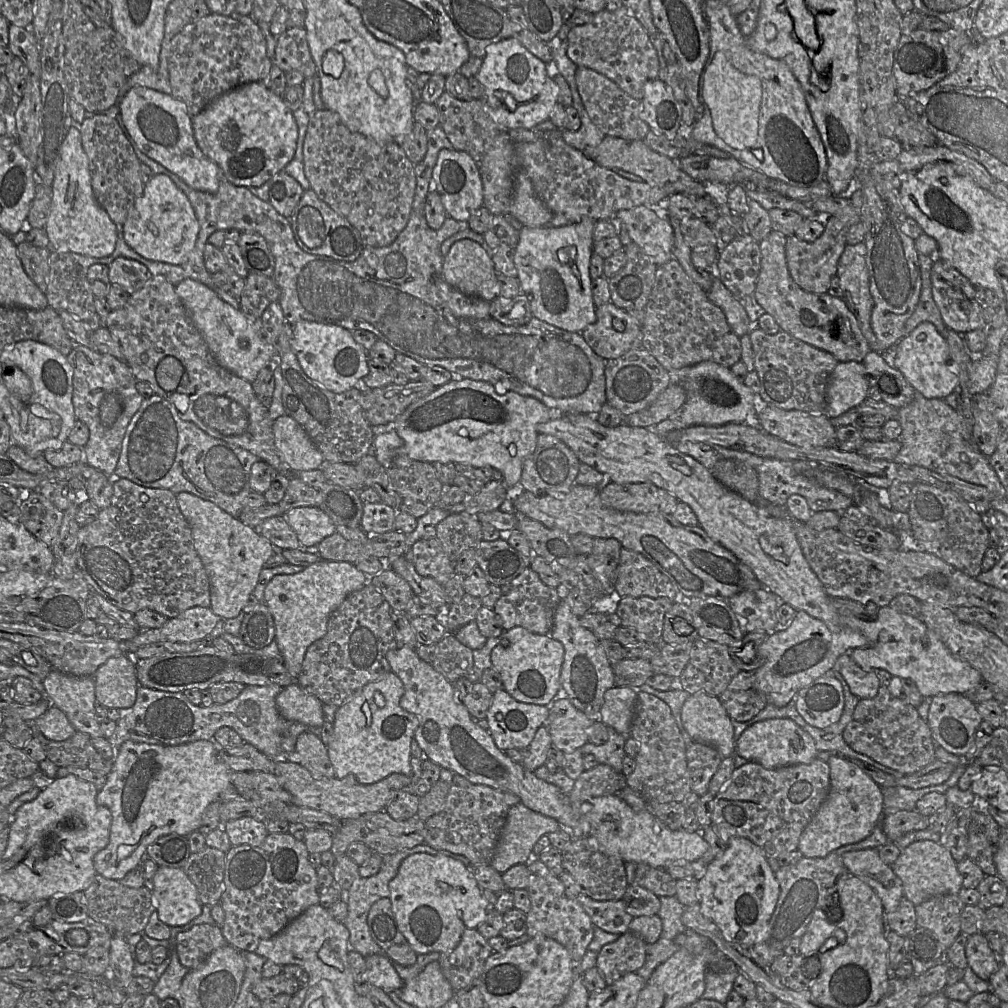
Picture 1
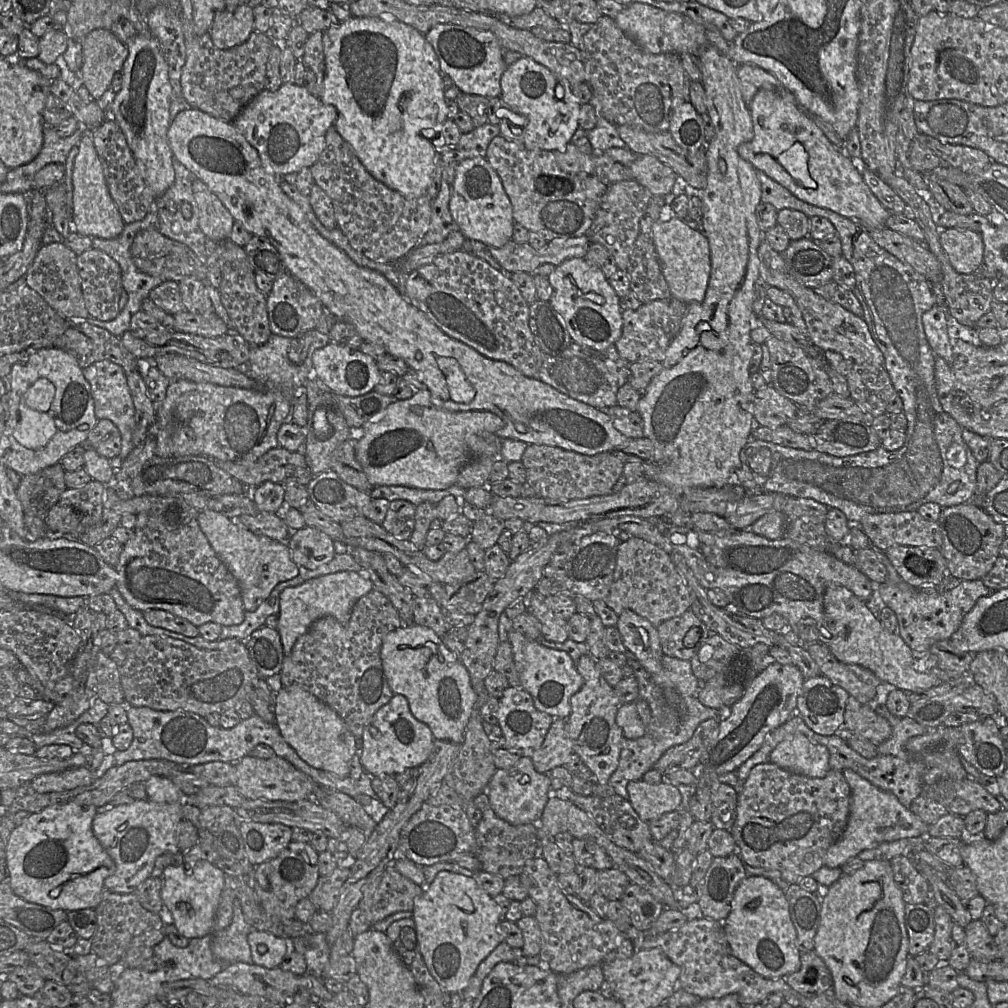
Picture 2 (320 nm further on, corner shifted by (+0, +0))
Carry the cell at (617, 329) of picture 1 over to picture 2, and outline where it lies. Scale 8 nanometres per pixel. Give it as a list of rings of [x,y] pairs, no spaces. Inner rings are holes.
[[[656,300],[642,303],[635,310],[623,310],[623,329],[620,338],[614,346],[620,356],[630,363],[642,360],[655,360],[662,362],[666,351],[671,344],[671,315],[672,310],[668,300]]]

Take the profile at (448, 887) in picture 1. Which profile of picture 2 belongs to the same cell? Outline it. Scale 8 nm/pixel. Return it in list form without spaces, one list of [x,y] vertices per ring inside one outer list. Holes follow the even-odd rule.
[[[440,871],[414,903],[412,911],[423,960],[449,994],[460,994],[480,963],[501,943],[500,907],[473,877]]]

